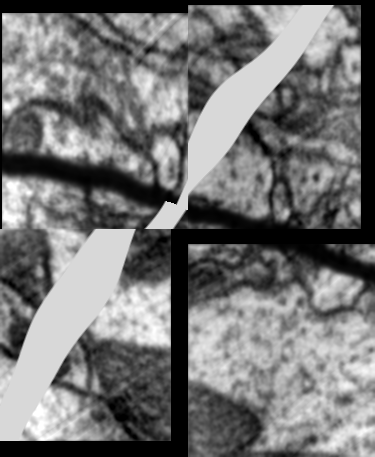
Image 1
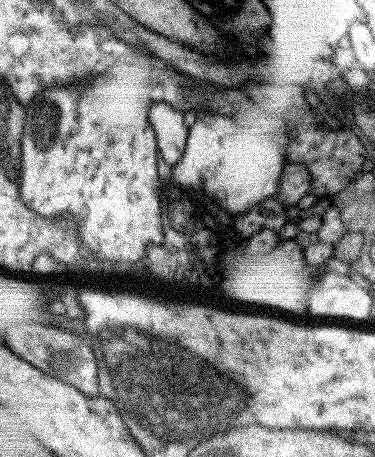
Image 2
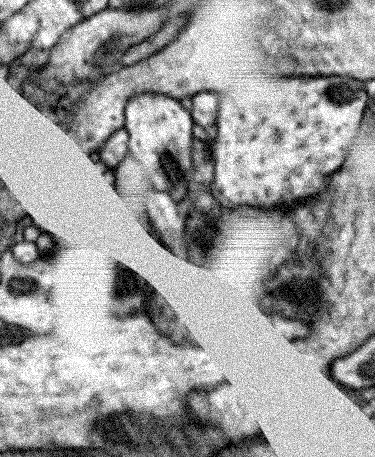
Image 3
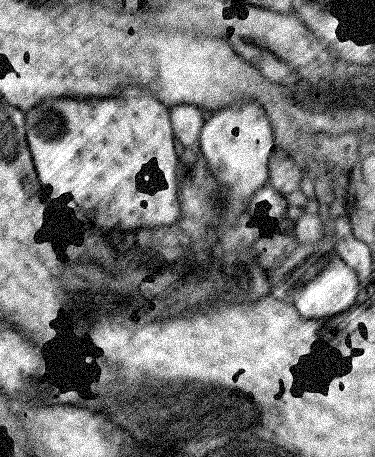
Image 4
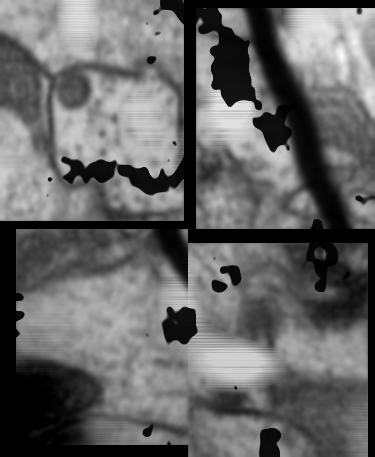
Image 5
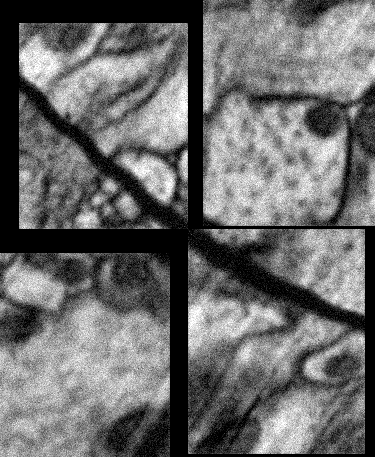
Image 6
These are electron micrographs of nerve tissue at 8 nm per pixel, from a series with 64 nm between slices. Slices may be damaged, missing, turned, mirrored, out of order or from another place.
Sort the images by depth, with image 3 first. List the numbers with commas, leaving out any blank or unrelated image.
3, 6, 4, 5, 1, 2

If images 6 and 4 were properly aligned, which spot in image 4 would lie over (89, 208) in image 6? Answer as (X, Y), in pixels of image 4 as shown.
(308, 209)

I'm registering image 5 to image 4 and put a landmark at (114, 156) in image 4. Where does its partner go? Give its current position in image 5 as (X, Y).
(119, 136)

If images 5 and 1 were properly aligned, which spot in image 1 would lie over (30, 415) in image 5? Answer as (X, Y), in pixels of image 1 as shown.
(194, 456)

